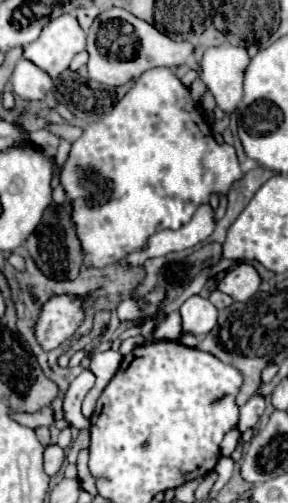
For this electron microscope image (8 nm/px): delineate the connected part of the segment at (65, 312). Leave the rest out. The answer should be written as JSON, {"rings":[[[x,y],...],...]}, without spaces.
{"rings":[[[60,295],[52,297],[42,305],[40,319],[36,323],[36,339],[40,345],[50,351],[62,345],[82,323],[84,313],[80,309],[80,299]]]}

